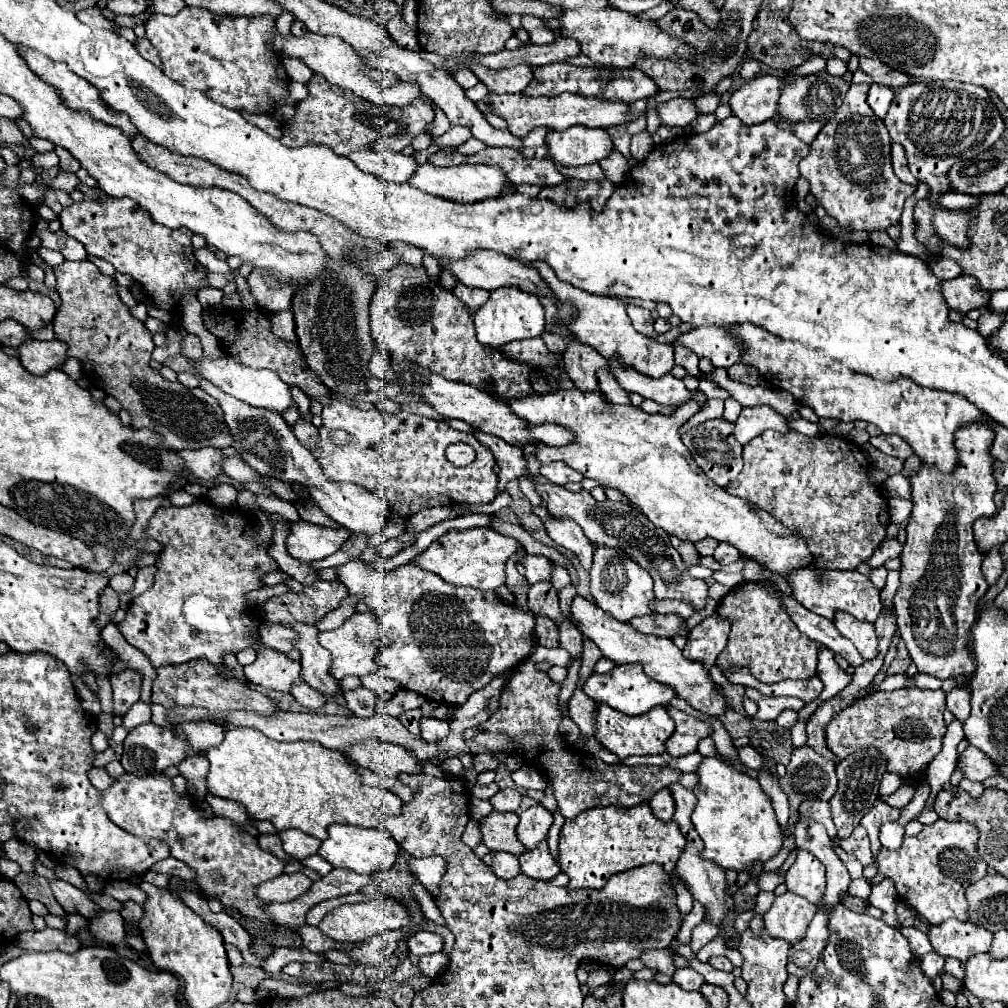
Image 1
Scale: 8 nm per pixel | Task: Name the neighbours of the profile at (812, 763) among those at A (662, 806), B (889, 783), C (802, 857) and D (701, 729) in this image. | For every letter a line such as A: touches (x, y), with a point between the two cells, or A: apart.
A: apart
B: apart
C: apart
D: apart

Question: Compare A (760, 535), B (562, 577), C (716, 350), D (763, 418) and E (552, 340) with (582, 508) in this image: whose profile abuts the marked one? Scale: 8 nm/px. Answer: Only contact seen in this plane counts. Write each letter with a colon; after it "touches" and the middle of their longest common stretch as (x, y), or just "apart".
A: touches (649, 520)
B: apart
C: apart
D: apart
E: apart

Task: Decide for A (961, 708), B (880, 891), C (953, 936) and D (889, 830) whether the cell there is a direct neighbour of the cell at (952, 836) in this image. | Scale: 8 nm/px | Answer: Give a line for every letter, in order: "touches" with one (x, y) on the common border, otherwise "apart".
A: apart
B: touches (893, 885)
C: touches (950, 918)
D: touches (894, 848)

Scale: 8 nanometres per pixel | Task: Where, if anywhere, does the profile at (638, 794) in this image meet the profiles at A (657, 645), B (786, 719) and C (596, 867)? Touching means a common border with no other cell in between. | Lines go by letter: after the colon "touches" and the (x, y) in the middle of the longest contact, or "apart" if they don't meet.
A: apart
B: apart
C: touches (605, 806)

